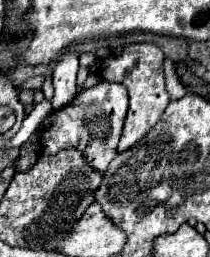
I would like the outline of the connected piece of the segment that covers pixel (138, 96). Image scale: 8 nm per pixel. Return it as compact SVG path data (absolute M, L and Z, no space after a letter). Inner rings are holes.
M133 43L123 49L119 57L105 59L101 65L101 77L111 83L121 83L129 91L129 113L125 119L123 135L119 141L119 151L131 149L135 143L139 143L161 119L167 103L169 93L165 89L165 71L163 71L163 53L151 45L151 43Z

